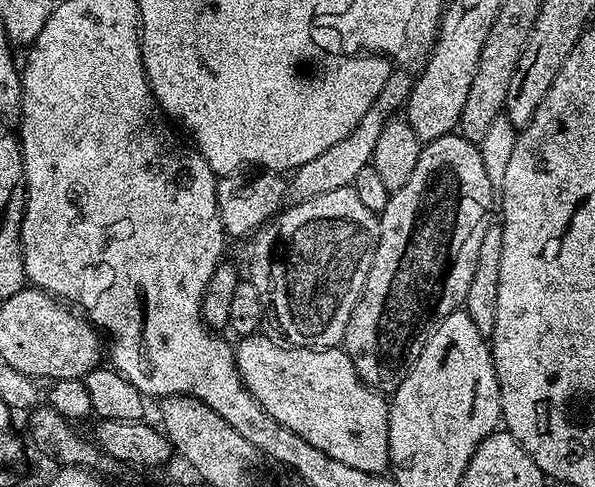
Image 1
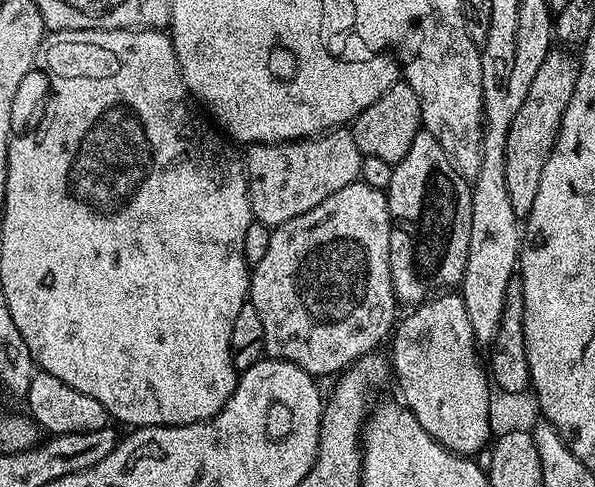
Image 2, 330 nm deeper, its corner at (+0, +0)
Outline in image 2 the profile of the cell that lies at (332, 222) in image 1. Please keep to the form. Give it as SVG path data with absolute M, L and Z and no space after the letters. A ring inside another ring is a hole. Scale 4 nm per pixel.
M357 182L342 186L338 194L330 194L314 210L306 210L306 214L272 229L270 247L262 262L251 269L248 286L250 303L262 318L264 350L271 359L289 360L311 376L323 378L351 368L389 339L398 320L398 301L390 274L392 222L387 195Z

